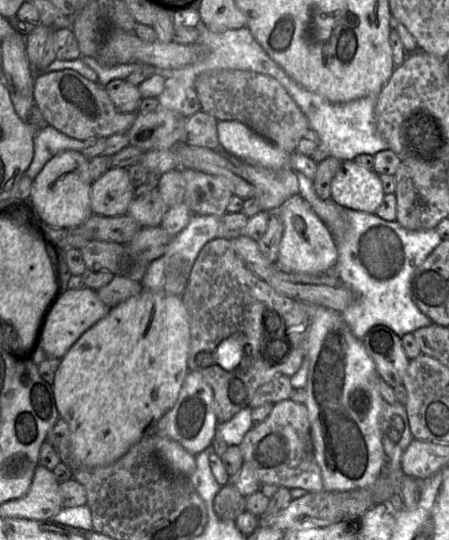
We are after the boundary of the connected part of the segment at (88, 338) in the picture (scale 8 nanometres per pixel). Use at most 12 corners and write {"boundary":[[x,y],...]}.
{"boundary":[[144,290],[60,359],[81,466],[125,455],[175,404],[190,322]]}

